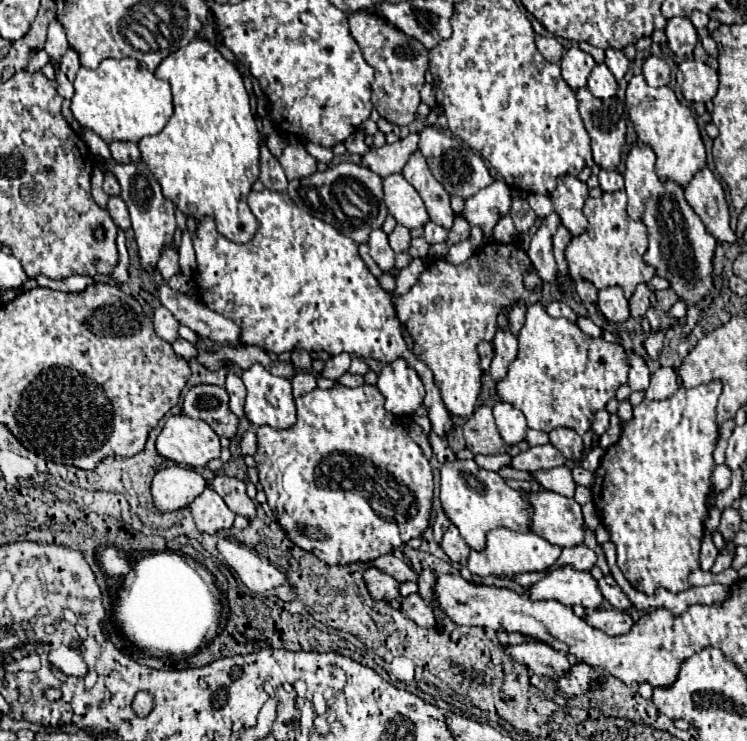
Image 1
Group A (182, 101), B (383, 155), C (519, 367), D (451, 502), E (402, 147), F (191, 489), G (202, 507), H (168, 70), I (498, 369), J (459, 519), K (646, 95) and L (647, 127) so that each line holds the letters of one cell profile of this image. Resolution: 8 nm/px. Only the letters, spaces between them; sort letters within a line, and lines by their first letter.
A H
B E
C
D J
F
G
I
K L

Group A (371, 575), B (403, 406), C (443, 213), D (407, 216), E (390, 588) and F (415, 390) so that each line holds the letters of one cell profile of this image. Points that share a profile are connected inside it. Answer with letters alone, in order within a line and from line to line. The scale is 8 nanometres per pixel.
A E
B F
C
D

